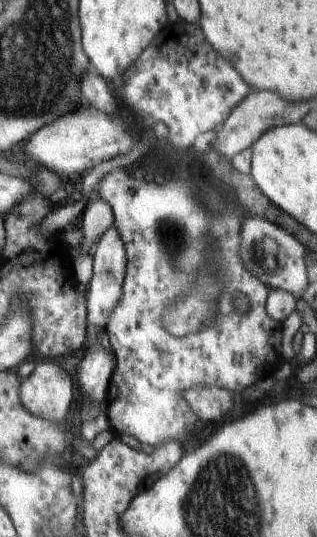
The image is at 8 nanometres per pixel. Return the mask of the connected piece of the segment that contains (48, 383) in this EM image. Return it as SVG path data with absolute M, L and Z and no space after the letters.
M36 360L35 370L21 379L19 399L23 407L42 419L64 418L72 398L70 376L56 361Z

